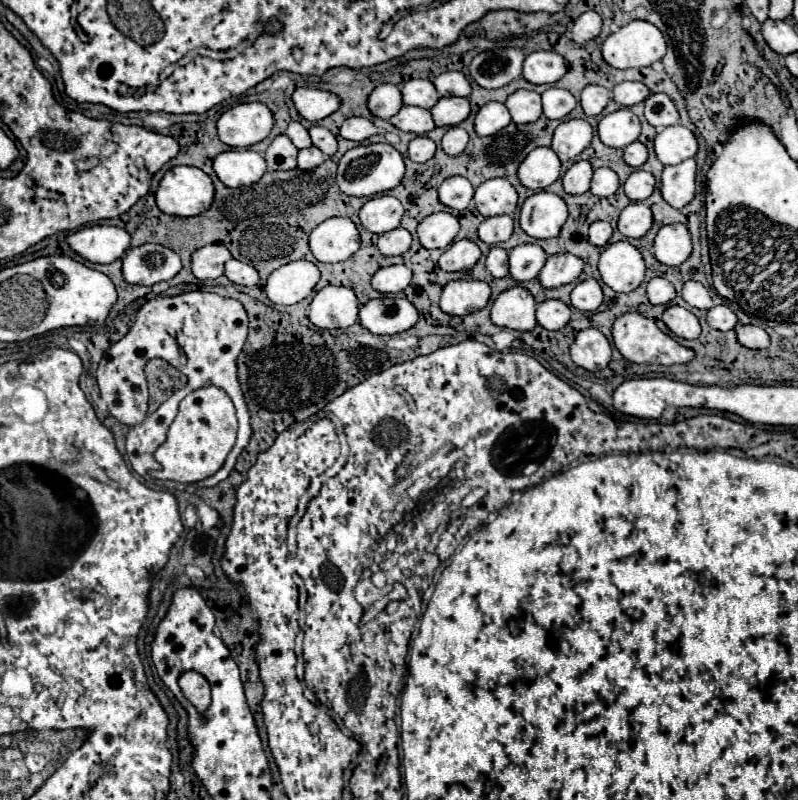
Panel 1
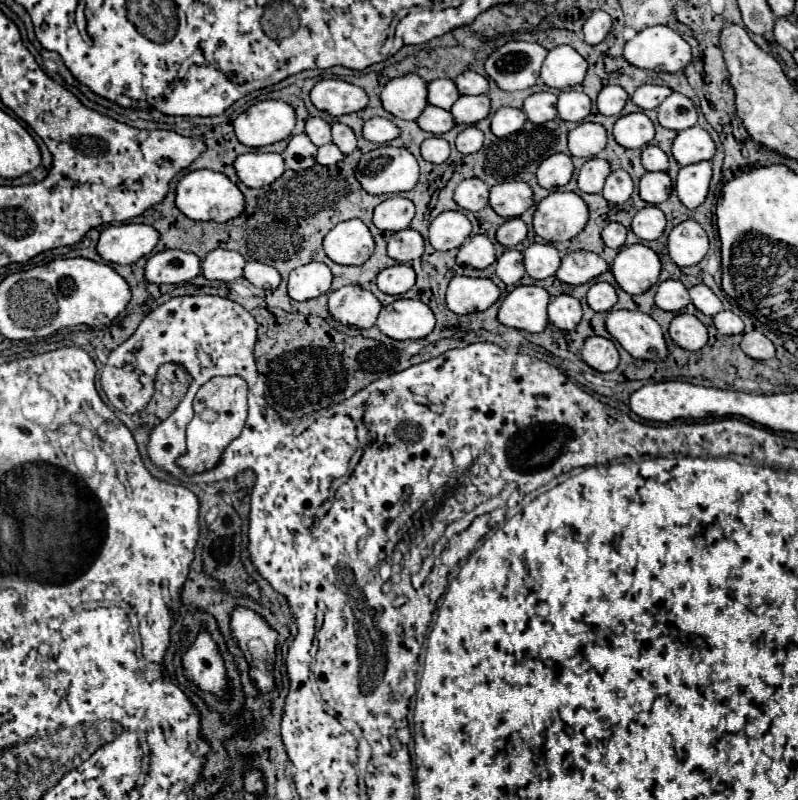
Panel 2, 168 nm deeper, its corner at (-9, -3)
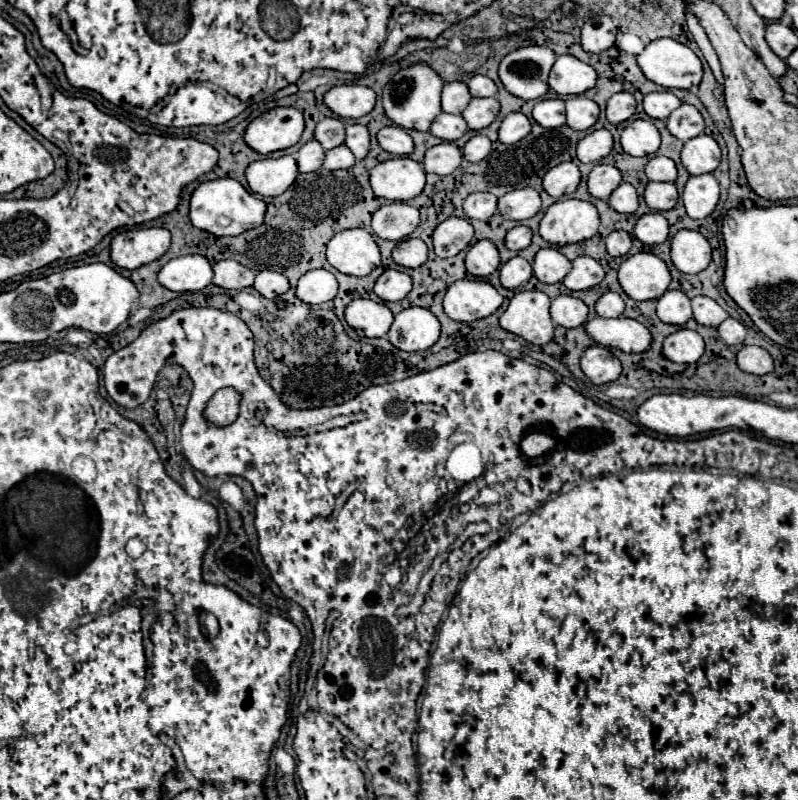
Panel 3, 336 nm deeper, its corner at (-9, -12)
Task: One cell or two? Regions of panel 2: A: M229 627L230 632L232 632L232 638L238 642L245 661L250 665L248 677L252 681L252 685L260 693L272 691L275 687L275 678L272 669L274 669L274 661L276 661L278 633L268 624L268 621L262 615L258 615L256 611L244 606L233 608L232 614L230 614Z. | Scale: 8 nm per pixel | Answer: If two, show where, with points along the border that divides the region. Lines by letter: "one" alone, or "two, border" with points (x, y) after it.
A: one

